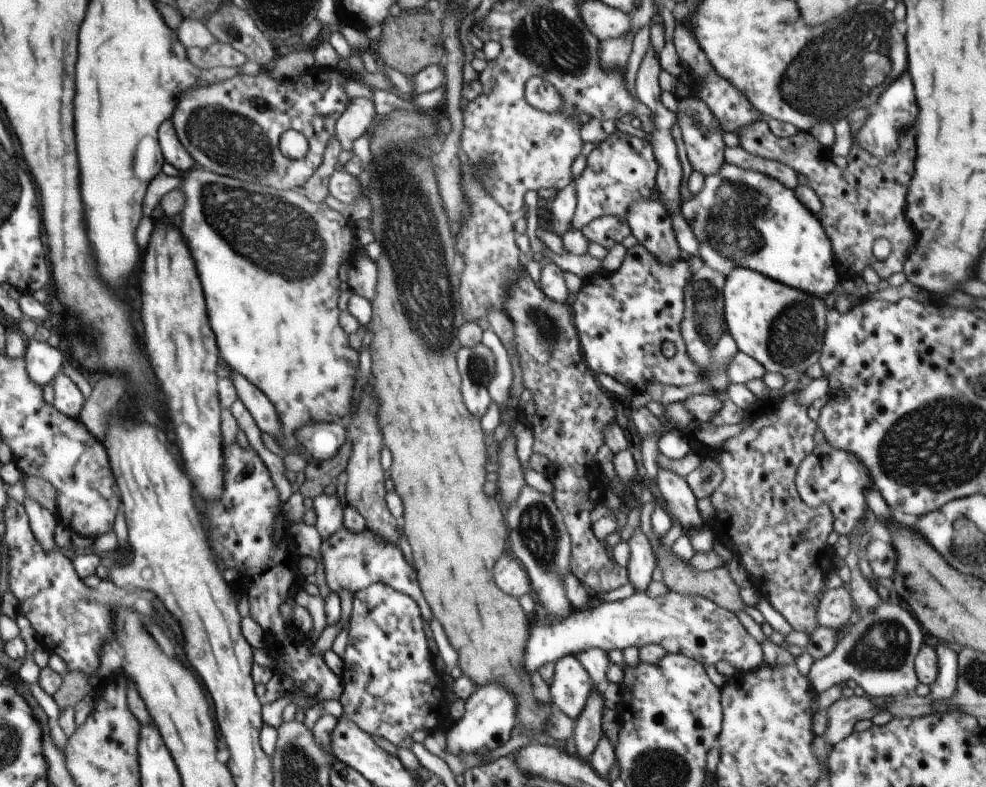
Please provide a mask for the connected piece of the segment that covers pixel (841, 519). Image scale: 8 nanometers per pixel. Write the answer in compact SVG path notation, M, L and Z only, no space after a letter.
M828 442L815 446L813 452L802 460L795 478L795 486L800 498L811 507L826 504L834 518L833 530L838 534L850 537L856 524L866 517L866 488L873 486L868 468L852 456L850 452L838 450Z

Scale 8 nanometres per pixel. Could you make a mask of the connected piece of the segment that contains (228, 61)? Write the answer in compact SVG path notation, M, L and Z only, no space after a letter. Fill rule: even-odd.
M220 43L201 49L200 47L187 48L187 55L194 66L201 69L214 67L230 67L236 69L247 61L247 56L236 50L231 44Z

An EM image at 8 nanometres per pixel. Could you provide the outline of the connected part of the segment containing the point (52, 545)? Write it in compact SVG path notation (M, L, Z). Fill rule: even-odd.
M26 498L23 505L29 516L29 524L32 526L34 537L38 544L46 552L57 550L58 547L54 541L54 530L59 523L57 515L52 515L44 506L40 506L36 500Z

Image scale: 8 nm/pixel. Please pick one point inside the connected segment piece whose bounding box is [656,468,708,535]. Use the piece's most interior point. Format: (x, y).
(680, 500)

